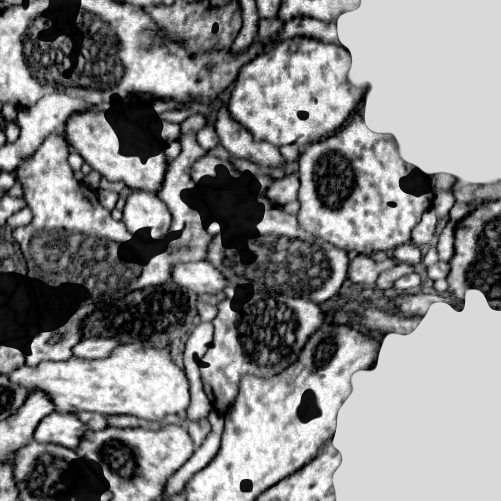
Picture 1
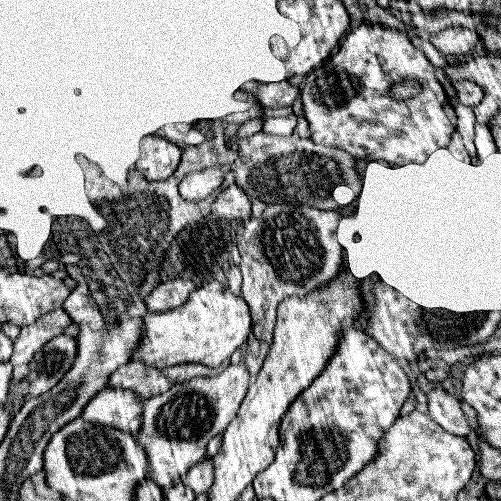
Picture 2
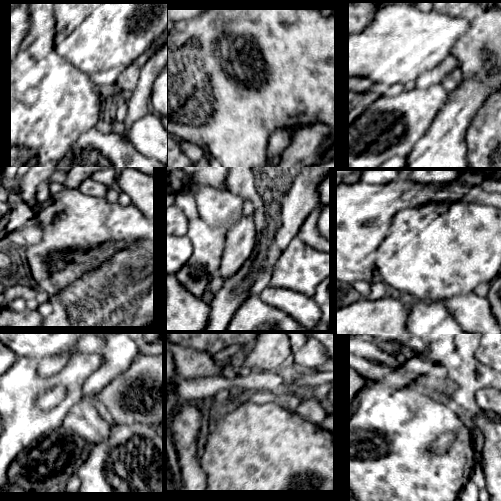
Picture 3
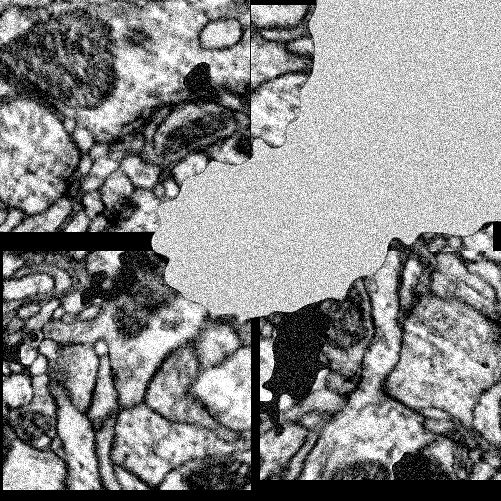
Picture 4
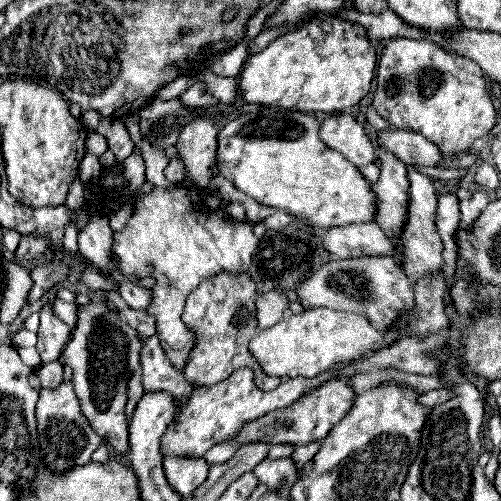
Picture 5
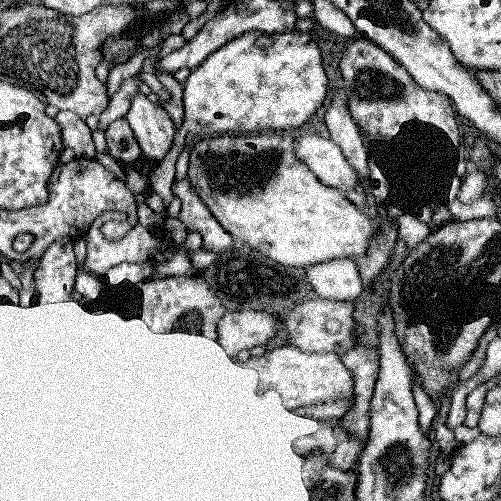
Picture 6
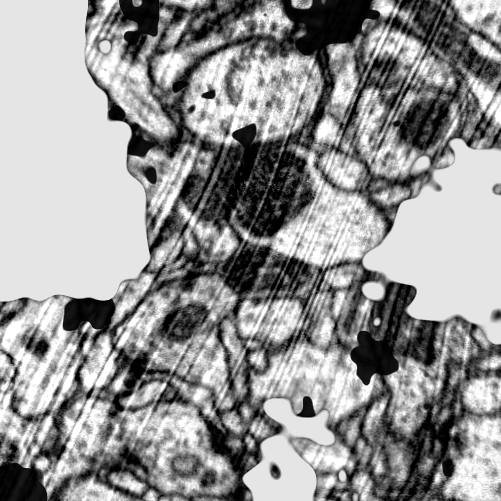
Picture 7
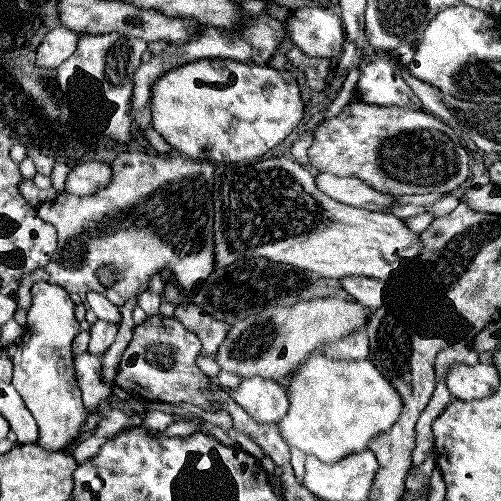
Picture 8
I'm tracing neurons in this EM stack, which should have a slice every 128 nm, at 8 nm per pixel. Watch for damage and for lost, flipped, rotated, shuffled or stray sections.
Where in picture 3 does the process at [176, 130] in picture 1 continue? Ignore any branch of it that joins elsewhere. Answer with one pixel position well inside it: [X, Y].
[314, 145]

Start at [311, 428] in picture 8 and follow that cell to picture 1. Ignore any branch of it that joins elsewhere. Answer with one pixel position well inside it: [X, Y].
[141, 381]

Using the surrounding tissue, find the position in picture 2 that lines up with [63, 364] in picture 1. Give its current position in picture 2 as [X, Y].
[118, 320]

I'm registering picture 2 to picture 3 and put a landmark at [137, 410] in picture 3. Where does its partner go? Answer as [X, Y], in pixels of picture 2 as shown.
[290, 187]

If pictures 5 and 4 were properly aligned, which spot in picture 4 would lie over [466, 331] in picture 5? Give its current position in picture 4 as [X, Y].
[429, 368]

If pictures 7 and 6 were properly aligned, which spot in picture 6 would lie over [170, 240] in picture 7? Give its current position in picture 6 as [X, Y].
[159, 232]

